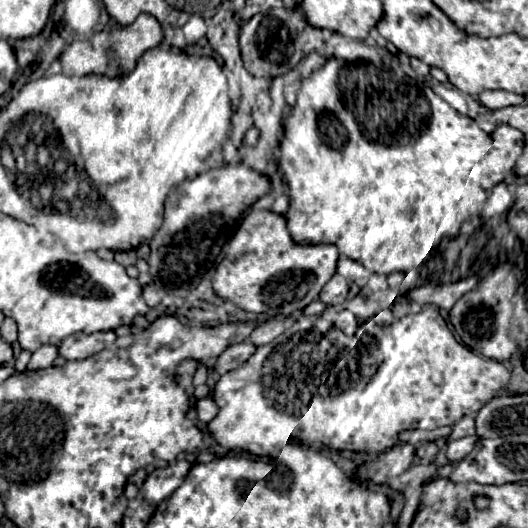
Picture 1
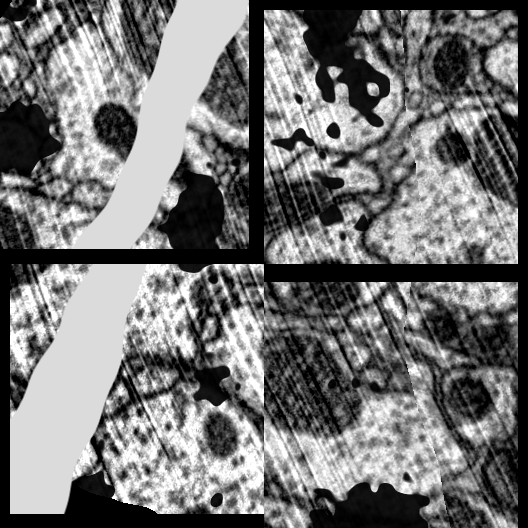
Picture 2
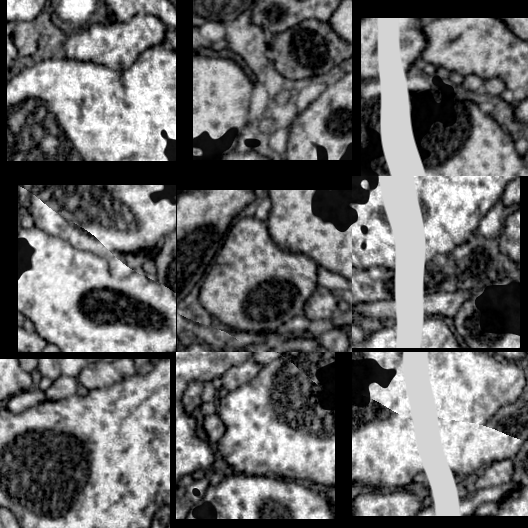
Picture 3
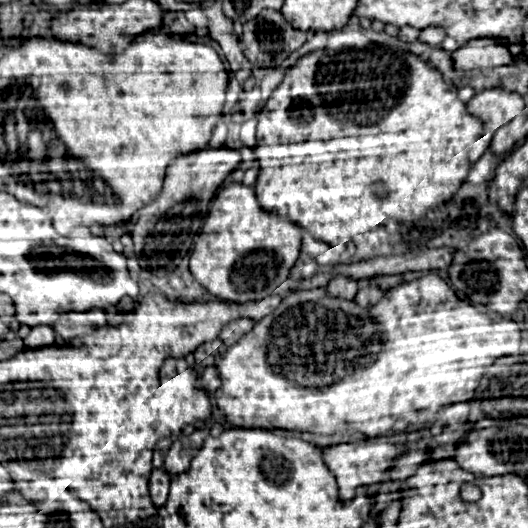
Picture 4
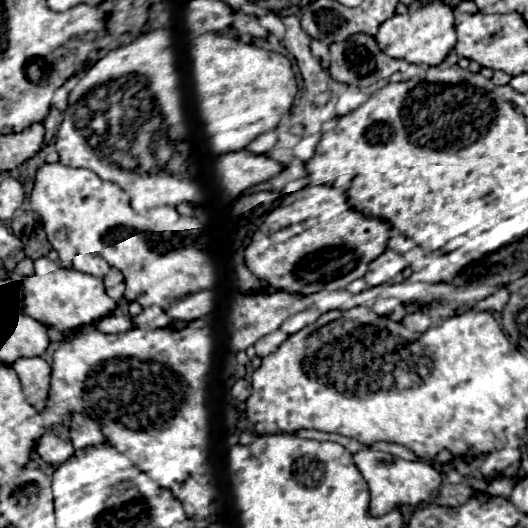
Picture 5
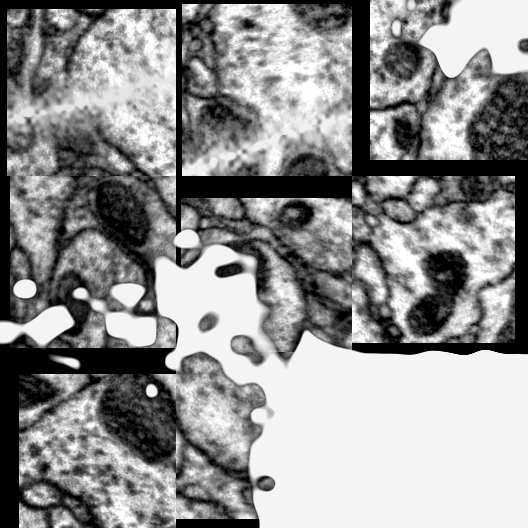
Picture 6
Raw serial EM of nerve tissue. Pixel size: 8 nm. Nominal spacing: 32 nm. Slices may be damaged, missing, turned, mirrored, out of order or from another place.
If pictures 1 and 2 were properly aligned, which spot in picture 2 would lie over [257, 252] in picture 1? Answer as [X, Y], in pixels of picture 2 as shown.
[328, 234]

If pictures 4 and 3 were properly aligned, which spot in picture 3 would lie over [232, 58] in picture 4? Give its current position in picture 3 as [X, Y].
[259, 70]

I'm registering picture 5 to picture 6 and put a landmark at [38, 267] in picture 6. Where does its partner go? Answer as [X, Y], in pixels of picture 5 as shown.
[291, 307]

